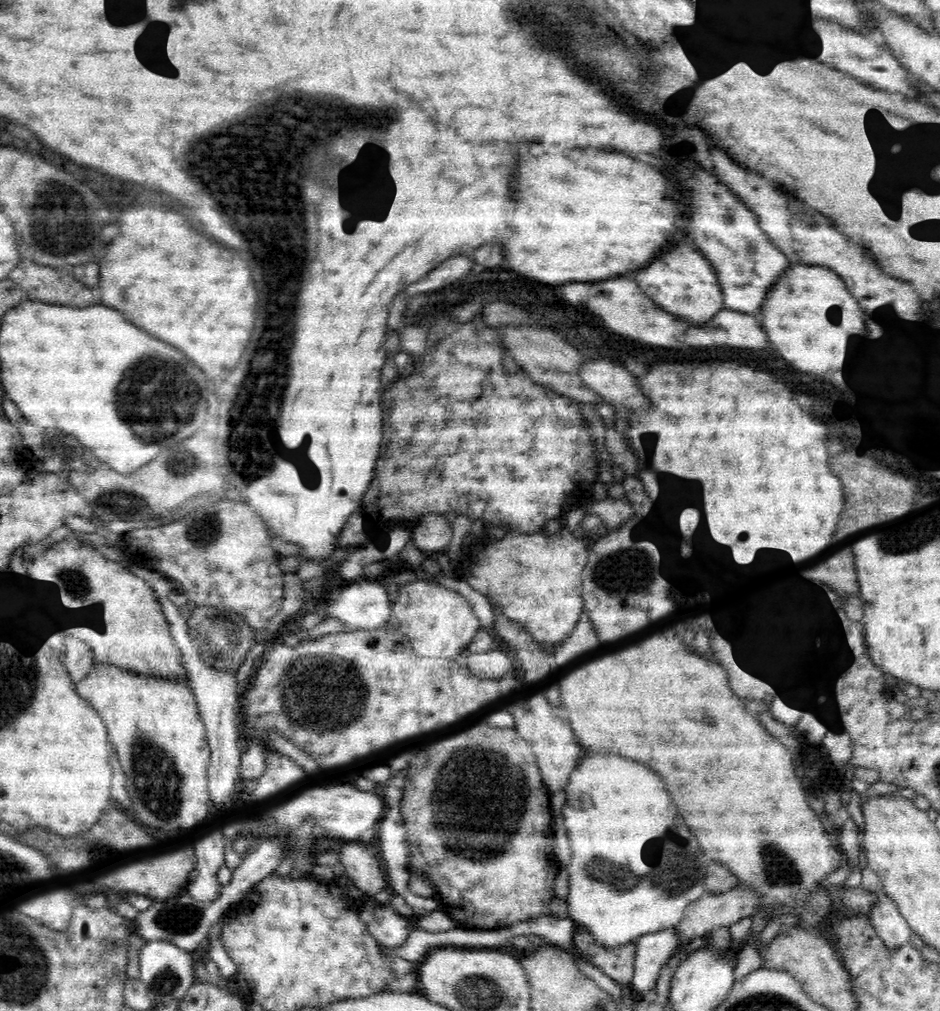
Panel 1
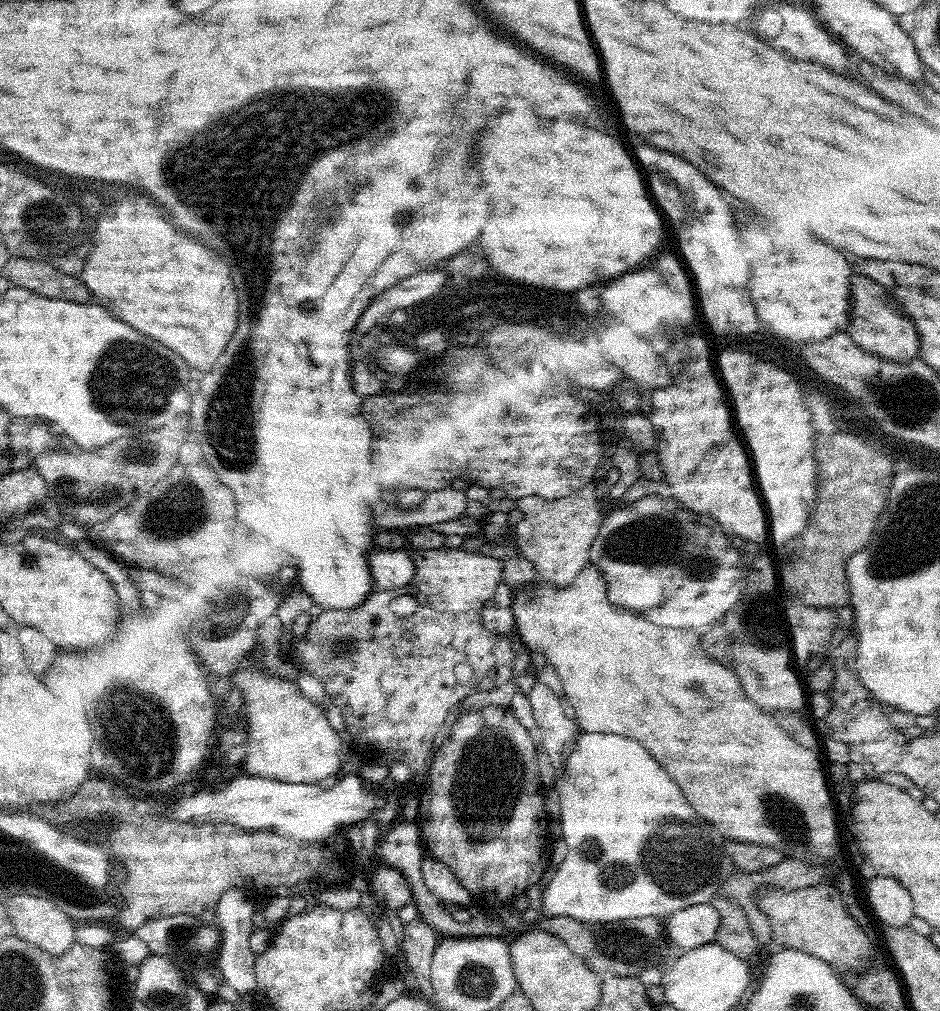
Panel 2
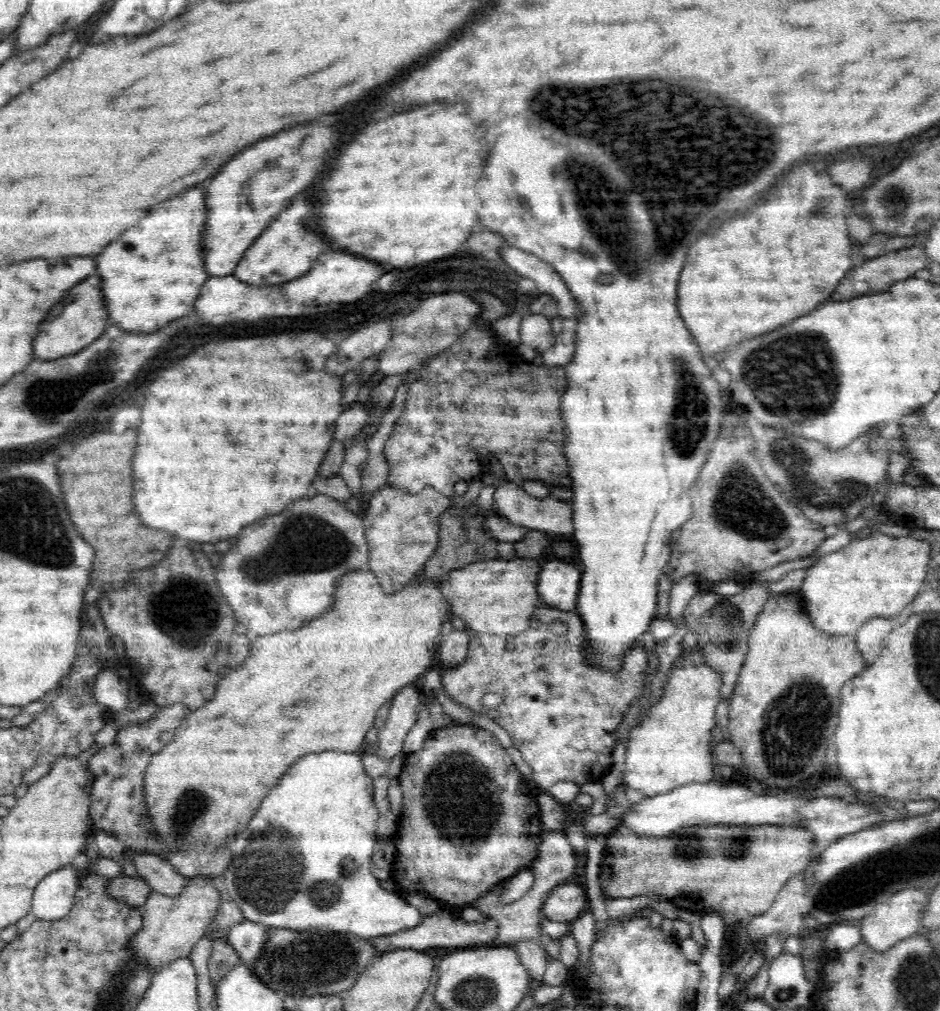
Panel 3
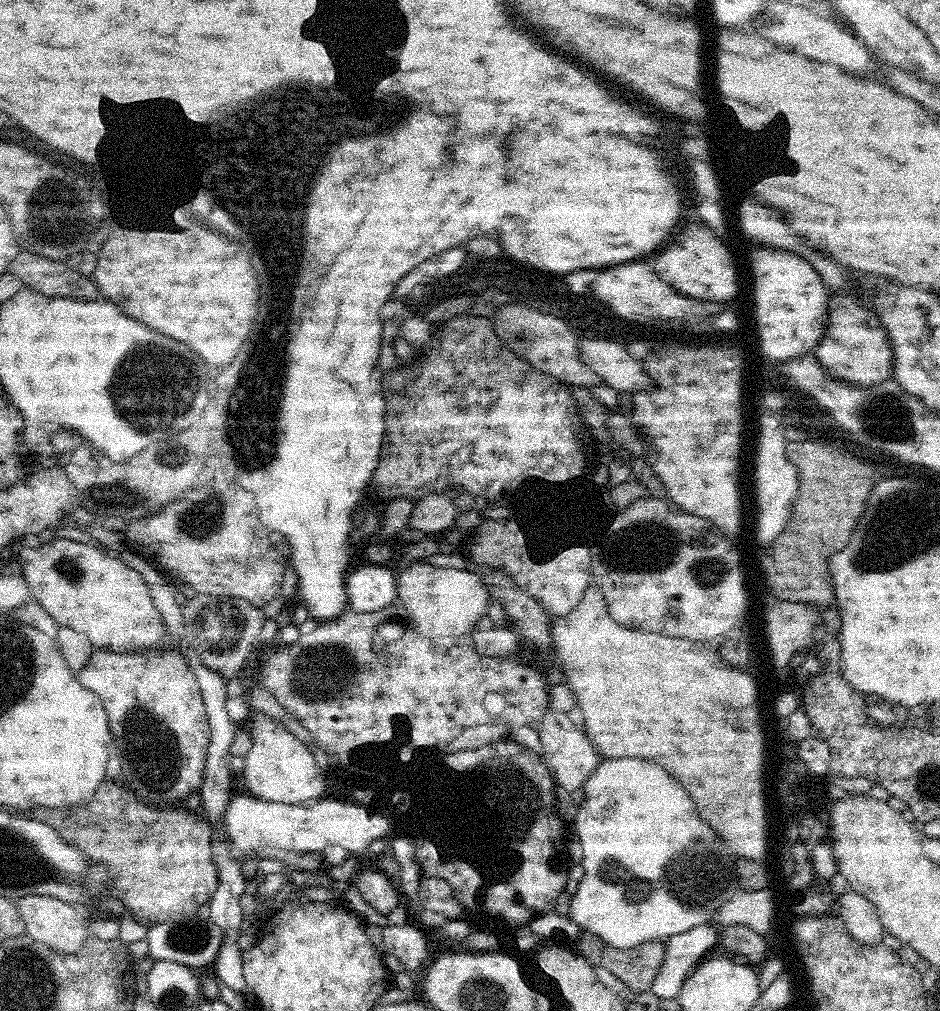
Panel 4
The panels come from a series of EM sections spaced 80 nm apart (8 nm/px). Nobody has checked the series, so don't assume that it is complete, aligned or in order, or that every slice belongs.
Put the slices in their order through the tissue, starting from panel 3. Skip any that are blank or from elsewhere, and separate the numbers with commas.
3, 2, 4, 1

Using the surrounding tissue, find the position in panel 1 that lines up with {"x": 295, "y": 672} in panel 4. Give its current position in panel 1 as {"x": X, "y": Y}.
{"x": 297, "y": 688}

